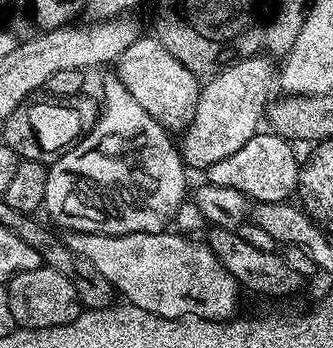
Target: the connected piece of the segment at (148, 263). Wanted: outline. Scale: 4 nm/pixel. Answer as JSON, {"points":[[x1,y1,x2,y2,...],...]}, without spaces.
{"points":[[168,229,157,233,142,231,128,235,94,235,84,231,72,231,66,236,66,240,73,253,85,257,85,261,89,261,93,269,98,269,114,285,116,292,135,307,170,319,190,317,230,321,236,318,238,311,235,310,239,307,241,294,239,282,233,273,229,273,229,269,225,269,225,265,217,259,217,253,213,253,213,249,209,249,209,245,202,238]]}

